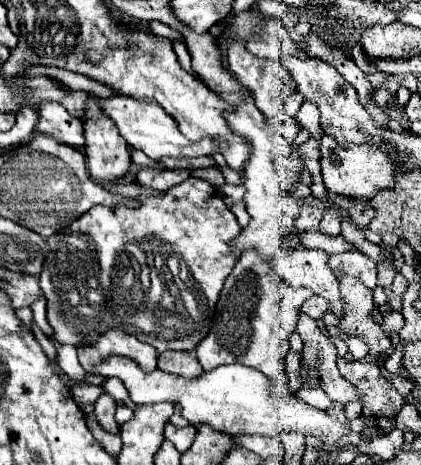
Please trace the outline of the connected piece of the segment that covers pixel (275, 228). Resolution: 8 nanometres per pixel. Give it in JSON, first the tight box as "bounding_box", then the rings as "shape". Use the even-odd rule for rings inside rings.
{"bounding_box":[226,98,302,260],"shape":[[[246,98],[246,102],[236,106],[234,112],[226,116],[226,120],[234,132],[248,138],[248,142],[252,144],[252,154],[244,168],[244,186],[246,186],[244,202],[252,220],[246,226],[246,230],[242,230],[238,238],[234,238],[234,246],[240,252],[258,250],[260,258],[270,260],[280,250],[282,238],[292,234],[292,222],[298,218],[300,212],[300,204],[294,196],[290,196],[290,188],[292,184],[298,182],[298,172],[302,168],[302,162],[292,152],[292,146],[286,142],[286,138],[266,122],[262,112],[254,104],[254,98]]]}

